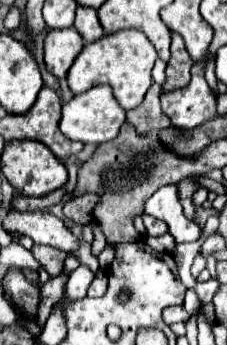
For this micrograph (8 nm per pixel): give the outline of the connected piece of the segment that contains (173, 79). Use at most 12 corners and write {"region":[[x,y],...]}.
{"region":[[172,31],[172,57],[164,91],[186,87],[192,59]]}

